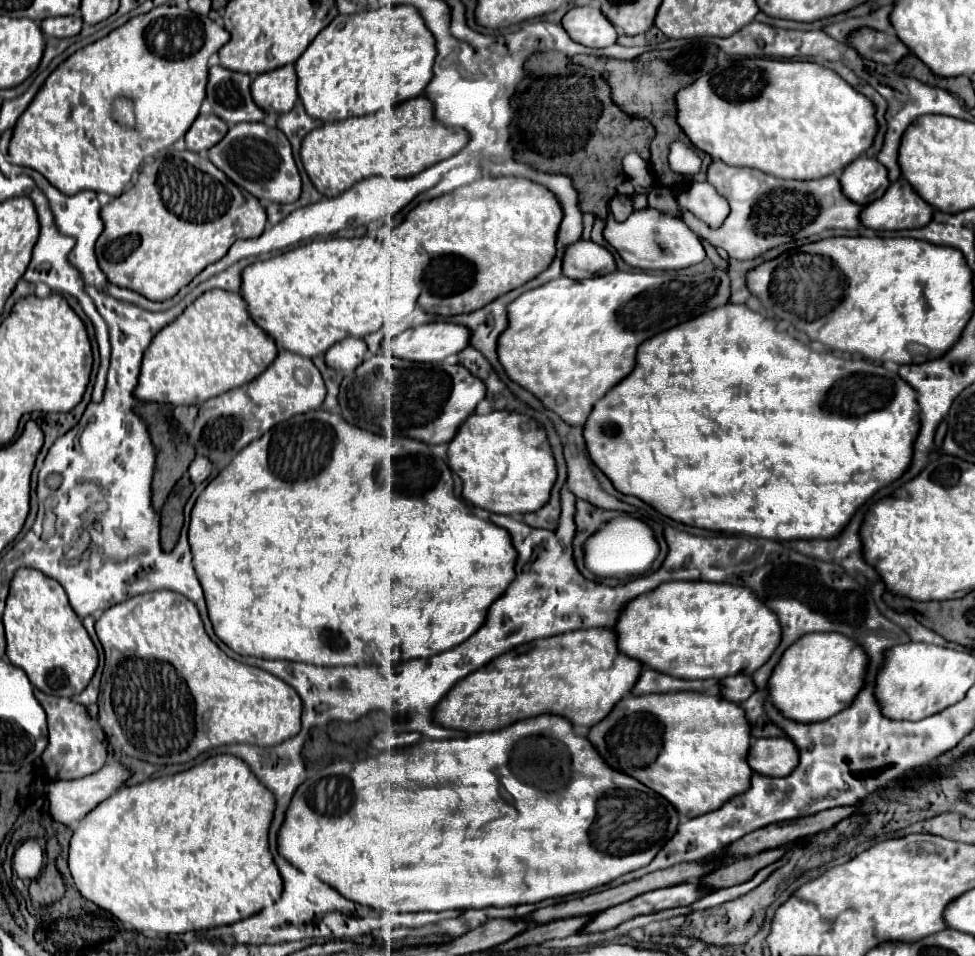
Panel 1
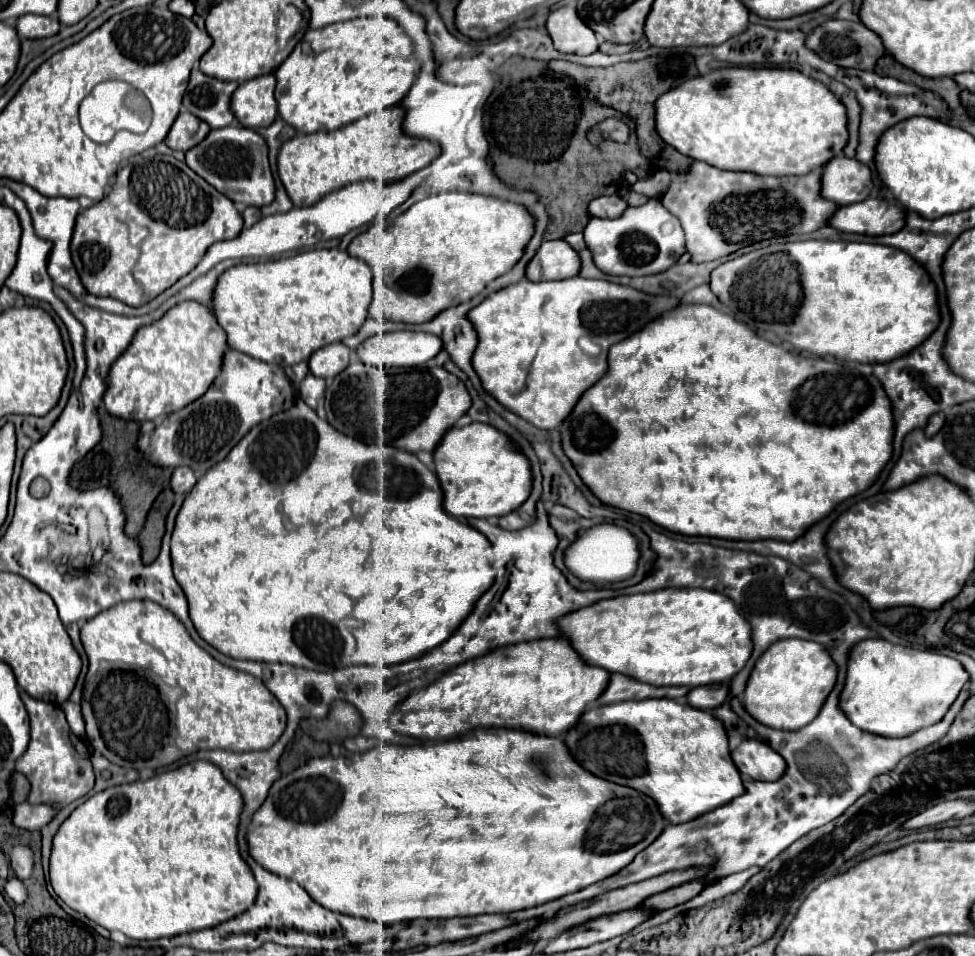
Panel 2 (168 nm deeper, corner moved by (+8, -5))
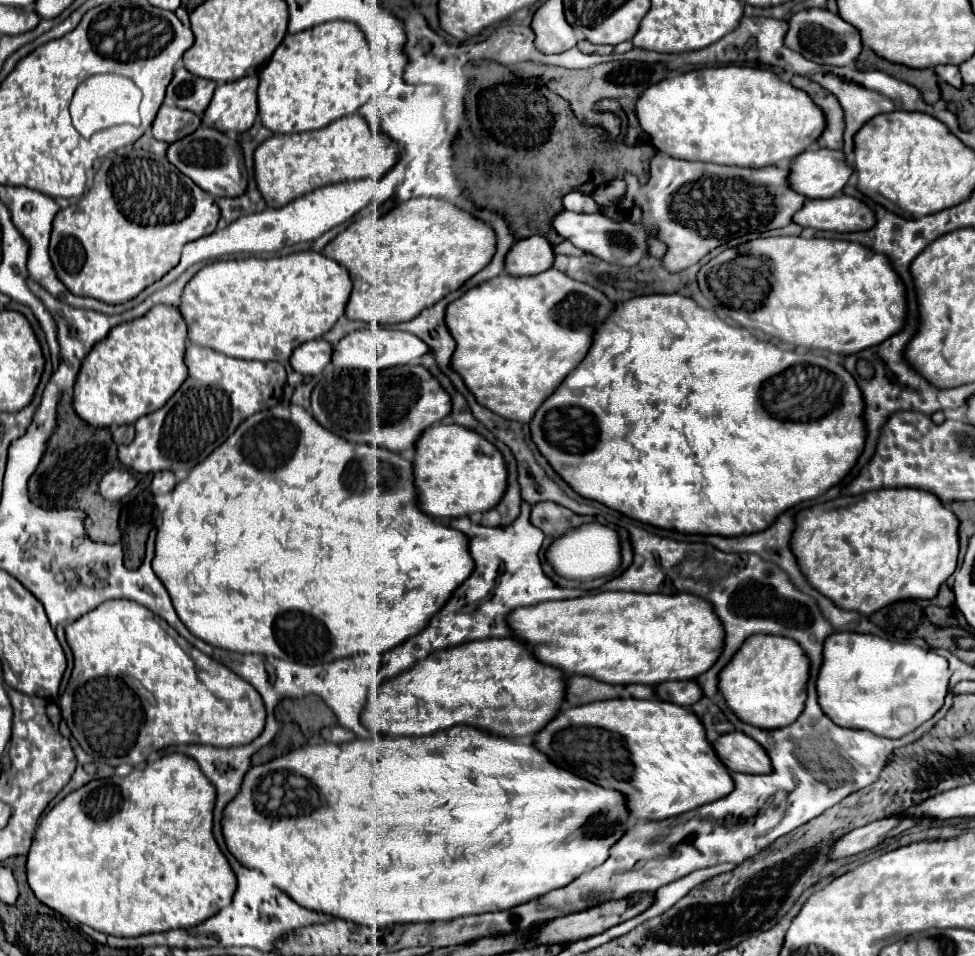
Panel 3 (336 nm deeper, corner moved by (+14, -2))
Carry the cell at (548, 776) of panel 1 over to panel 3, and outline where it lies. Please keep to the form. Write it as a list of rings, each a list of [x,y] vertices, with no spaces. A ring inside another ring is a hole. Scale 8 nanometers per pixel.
[[[456,725],[450,727],[448,731],[440,731],[436,735],[424,735],[424,737],[378,737],[378,739],[354,739],[350,743],[318,743],[318,745],[304,745],[298,747],[282,757],[276,757],[264,765],[254,765],[246,771],[240,791],[238,795],[224,807],[224,819],[222,819],[222,835],[226,841],[228,851],[248,869],[258,869],[264,875],[268,875],[272,879],[272,883],[286,895],[292,897],[292,901],[300,903],[306,909],[312,909],[316,913],[324,913],[324,915],[334,915],[338,919],[344,921],[352,921],[352,923],[360,923],[360,925],[368,925],[372,929],[384,929],[388,925],[396,925],[396,923],[420,923],[420,921],[450,921],[450,919],[458,919],[464,915],[478,915],[478,913],[488,913],[488,911],[502,911],[502,909],[510,909],[516,907],[520,903],[526,903],[534,897],[540,897],[552,889],[564,887],[568,883],[572,883],[576,877],[580,877],[584,871],[604,863],[604,859],[608,859],[608,847],[624,833],[624,829],[630,825],[630,813],[626,809],[624,797],[612,789],[604,789],[604,787],[596,787],[594,783],[588,783],[586,779],[580,779],[576,775],[568,775],[568,771],[560,771],[560,767],[552,767],[552,763],[548,763],[548,759],[544,759],[544,755],[540,755],[540,751],[536,751],[530,743],[514,743],[506,737],[494,737],[490,733],[484,733],[476,727],[464,727],[464,725]],[[392,917],[410,917],[406,921],[392,921]]]

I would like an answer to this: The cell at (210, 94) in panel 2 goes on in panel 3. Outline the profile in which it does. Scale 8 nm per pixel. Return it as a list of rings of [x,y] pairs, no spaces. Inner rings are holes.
[[[182,63],[174,67],[172,83],[166,89],[166,103],[176,105],[180,109],[194,111],[196,115],[202,115],[214,95],[216,83],[208,79],[200,79],[184,69]]]

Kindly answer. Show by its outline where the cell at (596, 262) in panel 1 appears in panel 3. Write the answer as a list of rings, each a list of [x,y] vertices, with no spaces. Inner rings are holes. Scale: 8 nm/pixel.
[[[532,235],[528,239],[516,241],[510,247],[504,259],[504,271],[510,275],[536,275],[550,269],[552,263],[554,253],[550,243],[540,235]]]

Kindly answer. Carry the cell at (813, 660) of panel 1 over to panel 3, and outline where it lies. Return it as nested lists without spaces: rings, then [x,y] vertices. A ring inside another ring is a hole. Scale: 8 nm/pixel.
[[[756,633],[742,643],[728,665],[718,673],[718,689],[740,721],[760,729],[778,729],[794,723],[804,711],[808,669],[808,657],[796,641]]]

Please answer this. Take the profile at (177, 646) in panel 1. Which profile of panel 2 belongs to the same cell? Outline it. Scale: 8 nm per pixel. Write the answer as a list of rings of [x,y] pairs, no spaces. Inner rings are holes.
[[[130,600],[130,602],[122,602],[112,606],[110,610],[104,610],[102,614],[94,616],[92,620],[88,620],[82,628],[80,628],[80,638],[84,644],[84,650],[88,654],[88,674],[86,674],[86,684],[84,684],[84,696],[82,696],[82,714],[86,720],[86,738],[92,744],[92,748],[96,752],[102,752],[110,762],[122,766],[122,768],[164,768],[174,764],[176,760],[198,752],[198,750],[210,750],[210,748],[222,748],[222,750],[232,750],[232,752],[250,752],[250,750],[266,750],[268,746],[272,746],[274,742],[278,742],[280,734],[286,730],[286,710],[282,708],[282,704],[278,702],[278,698],[264,686],[262,680],[254,678],[252,674],[228,668],[224,664],[220,664],[218,660],[214,660],[206,650],[202,650],[188,634],[188,630],[182,626],[182,622],[178,622],[178,618],[162,608],[160,604],[152,602],[152,600]]]

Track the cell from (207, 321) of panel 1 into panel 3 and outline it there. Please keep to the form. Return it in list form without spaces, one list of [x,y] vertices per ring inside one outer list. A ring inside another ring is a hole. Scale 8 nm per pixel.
[[[154,305],[146,315],[116,325],[84,357],[72,389],[76,415],[92,427],[130,425],[140,415],[162,407],[184,383],[186,327],[176,307]]]

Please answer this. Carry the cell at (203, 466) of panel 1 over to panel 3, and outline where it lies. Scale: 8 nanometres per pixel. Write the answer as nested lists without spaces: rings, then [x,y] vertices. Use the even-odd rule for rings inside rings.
[[[160,471],[152,477],[152,483],[150,483],[150,491],[154,497],[158,495],[168,495],[172,489],[176,487],[176,477],[170,473],[170,471]]]

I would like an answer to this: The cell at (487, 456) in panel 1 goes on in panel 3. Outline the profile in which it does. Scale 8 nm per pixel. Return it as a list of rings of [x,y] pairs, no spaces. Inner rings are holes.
[[[432,425],[416,441],[414,485],[420,511],[432,517],[484,513],[504,495],[506,465],[500,451],[478,433],[460,425]]]

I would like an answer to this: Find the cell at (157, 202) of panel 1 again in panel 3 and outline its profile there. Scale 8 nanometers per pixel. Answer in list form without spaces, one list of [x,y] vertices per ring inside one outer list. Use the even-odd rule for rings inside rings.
[[[128,145],[104,157],[86,197],[56,213],[48,253],[58,279],[72,295],[92,297],[104,303],[124,303],[166,275],[180,261],[184,243],[210,235],[216,229],[218,219],[220,209],[216,207],[214,197],[202,191],[184,173],[176,171],[166,157]]]

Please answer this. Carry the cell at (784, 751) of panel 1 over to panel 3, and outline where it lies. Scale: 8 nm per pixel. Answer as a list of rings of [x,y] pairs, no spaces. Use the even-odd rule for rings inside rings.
[[[730,731],[712,741],[716,757],[730,769],[740,773],[768,773],[770,759],[766,751],[742,731]]]

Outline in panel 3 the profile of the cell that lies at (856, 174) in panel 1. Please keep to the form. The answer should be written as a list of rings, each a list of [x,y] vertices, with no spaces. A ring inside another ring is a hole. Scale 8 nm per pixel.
[[[814,147],[794,157],[788,183],[792,191],[808,199],[828,199],[842,191],[852,171],[842,151]]]

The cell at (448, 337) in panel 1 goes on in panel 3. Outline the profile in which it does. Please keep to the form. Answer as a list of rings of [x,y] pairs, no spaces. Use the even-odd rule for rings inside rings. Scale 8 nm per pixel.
[[[370,325],[366,329],[354,331],[342,337],[332,351],[332,365],[334,367],[348,367],[348,369],[386,369],[394,365],[404,365],[412,359],[422,357],[428,353],[428,345],[412,333],[398,331],[398,329],[380,329],[380,325]]]

